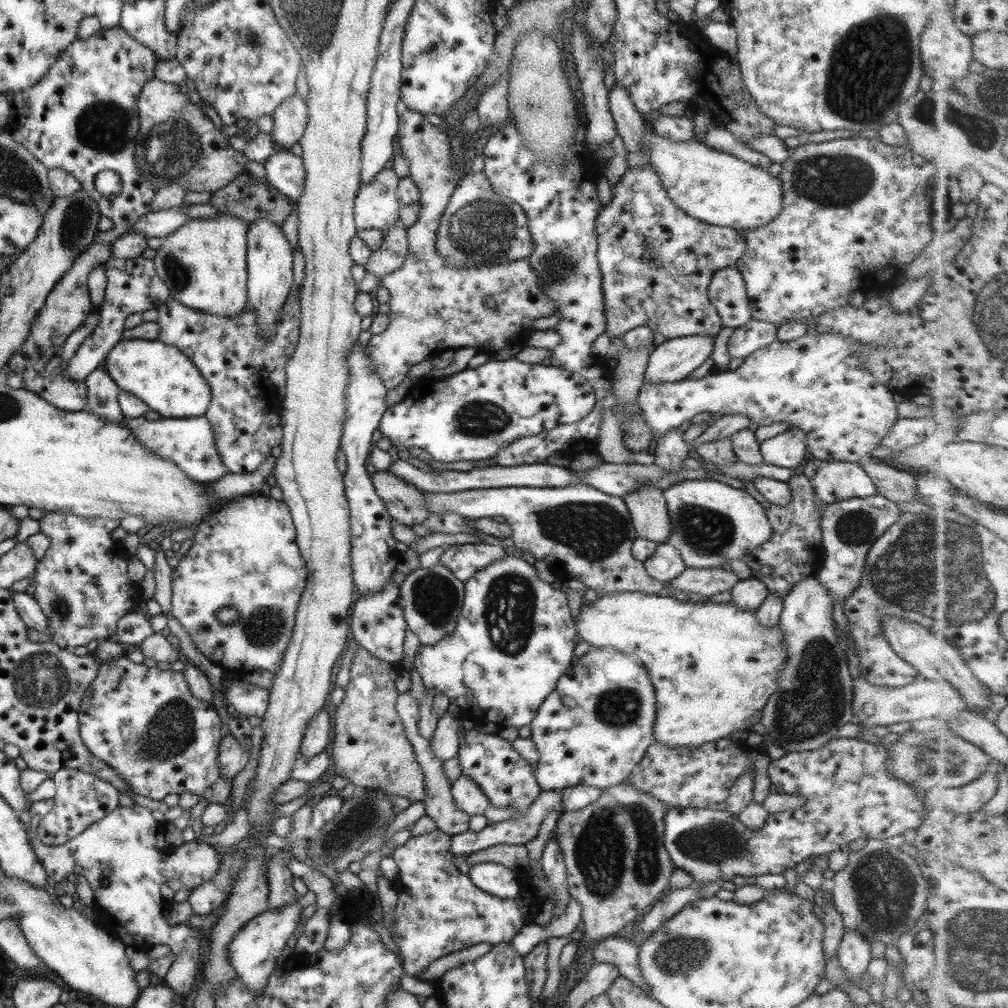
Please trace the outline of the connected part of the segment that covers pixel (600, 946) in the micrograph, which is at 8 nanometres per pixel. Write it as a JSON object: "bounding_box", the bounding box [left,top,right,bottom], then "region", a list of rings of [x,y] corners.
{"bounding_box":[589,937,649,997],"region":[[[607,937],[595,944],[589,946],[592,949],[592,962],[606,962],[612,964],[619,973],[619,977],[630,980],[635,986],[649,997],[649,991],[646,990],[637,960],[638,948],[633,945],[632,941],[620,937]]]}

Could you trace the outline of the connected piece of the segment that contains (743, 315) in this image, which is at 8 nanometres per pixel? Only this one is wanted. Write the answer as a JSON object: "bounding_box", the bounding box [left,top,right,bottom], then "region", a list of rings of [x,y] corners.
{"bounding_box":[707,267,751,328],"region":[[[735,267],[715,271],[710,278],[707,294],[722,327],[741,328],[751,319],[744,280]]]}

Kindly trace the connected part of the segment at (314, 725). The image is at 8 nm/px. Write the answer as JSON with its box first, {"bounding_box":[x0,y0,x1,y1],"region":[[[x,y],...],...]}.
{"bounding_box":[298,705,329,757],"region":[[[326,705],[318,710],[318,713],[315,713],[307,721],[305,730],[303,731],[303,736],[301,737],[301,742],[298,748],[298,752],[303,756],[312,757],[315,756],[318,752],[321,752],[327,742],[329,742],[329,714],[325,709]]]}

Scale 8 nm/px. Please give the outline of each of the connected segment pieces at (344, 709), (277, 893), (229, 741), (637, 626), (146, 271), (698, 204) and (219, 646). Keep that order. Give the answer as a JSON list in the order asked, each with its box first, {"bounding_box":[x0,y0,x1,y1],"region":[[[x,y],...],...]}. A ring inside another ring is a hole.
[{"bounding_box":[329,648,425,803],"region":[[[356,648],[349,666],[349,680],[344,686],[344,697],[333,714],[334,741],[329,769],[333,774],[347,778],[355,786],[378,788],[394,798],[403,797],[415,803],[425,799],[424,774],[417,764],[412,746],[404,735],[404,728],[396,711],[397,690],[394,679],[399,667],[379,661],[365,649]]]},{"bounding_box":[266,852,299,910],"region":[[[280,852],[272,856],[267,867],[266,883],[268,884],[266,910],[289,905],[299,897],[292,886],[293,876],[284,863],[284,854]]]},{"bounding_box":[216,730,251,778],"region":[[[228,730],[226,732],[224,732],[222,735],[222,739],[219,741],[218,753],[216,756],[216,768],[218,768],[219,774],[223,778],[233,778],[233,776],[235,776],[235,774],[237,774],[237,772],[239,772],[239,770],[241,770],[241,768],[243,768],[243,766],[245,766],[245,763],[247,762],[247,758],[249,758],[250,748],[251,748],[251,745],[249,746],[249,749],[247,751],[245,751],[245,749],[243,747],[241,747],[241,745],[239,745],[239,743],[237,743],[237,741],[235,741],[235,739],[233,739],[233,737],[231,737]]]},{"bounding_box":[572,592,785,748],"region":[[[621,592],[621,594],[613,594],[613,596],[597,597],[597,600],[593,603],[581,603],[578,614],[572,619],[579,641],[589,642],[592,648],[611,647],[613,651],[633,655],[645,667],[647,678],[650,680],[656,697],[656,715],[653,725],[654,740],[668,747],[693,748],[725,738],[736,730],[748,732],[754,724],[760,722],[762,708],[768,701],[768,697],[777,690],[779,667],[785,662],[785,645],[782,641],[784,632],[782,628],[778,624],[770,627],[763,626],[753,612],[739,608],[733,601],[713,603],[708,600],[700,600],[692,603],[682,596],[670,597],[664,594],[653,596],[653,594],[643,594],[641,592]]]},{"bounding_box":[64,254,169,381],"region":[[[141,254],[125,260],[109,257],[102,265],[106,276],[106,287],[98,308],[99,323],[92,333],[82,340],[79,348],[74,350],[69,360],[66,360],[64,374],[70,381],[84,381],[90,372],[103,364],[107,353],[122,338],[122,332],[125,329],[124,321],[129,314],[153,310],[169,298],[169,291],[165,283],[155,274],[151,259],[145,259],[141,257]]]},{"bounding_box":[640,124,783,232],"region":[[[649,124],[640,144],[641,151],[645,148],[651,150],[648,165],[655,170],[667,196],[691,218],[741,232],[769,224],[783,208],[781,184],[764,168],[751,166],[695,139],[687,142],[667,140],[657,136]]]},{"bounding_box":[170,494,308,676],"region":[[[262,494],[254,498],[240,496],[194,528],[191,548],[170,570],[170,614],[180,622],[197,650],[222,670],[240,676],[256,670],[275,674],[281,667],[283,654],[293,634],[295,613],[308,573],[295,544],[295,530],[287,505]],[[224,606],[238,614],[236,621],[227,626],[223,626],[216,617]]]}]

